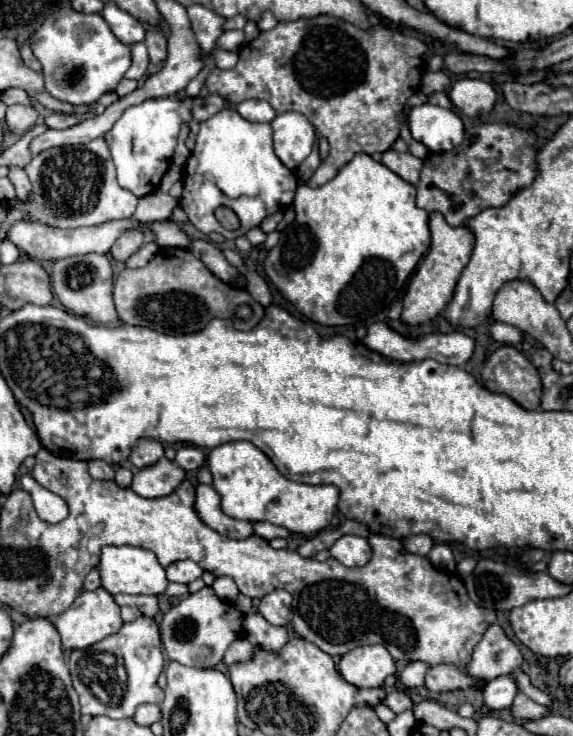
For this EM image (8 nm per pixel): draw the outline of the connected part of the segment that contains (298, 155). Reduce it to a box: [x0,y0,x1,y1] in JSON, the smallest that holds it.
[271,112,315,172]

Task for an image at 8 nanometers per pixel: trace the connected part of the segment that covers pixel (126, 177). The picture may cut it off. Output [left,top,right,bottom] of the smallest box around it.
[103,94,227,198]

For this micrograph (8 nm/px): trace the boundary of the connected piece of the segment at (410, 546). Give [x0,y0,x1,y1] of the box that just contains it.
[401,534,433,556]

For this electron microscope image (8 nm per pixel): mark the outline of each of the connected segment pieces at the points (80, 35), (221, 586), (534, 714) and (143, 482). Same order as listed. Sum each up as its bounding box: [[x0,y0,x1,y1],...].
[[29,6,131,104],[211,576,239,602],[511,692,553,720],[131,458,185,498]]

